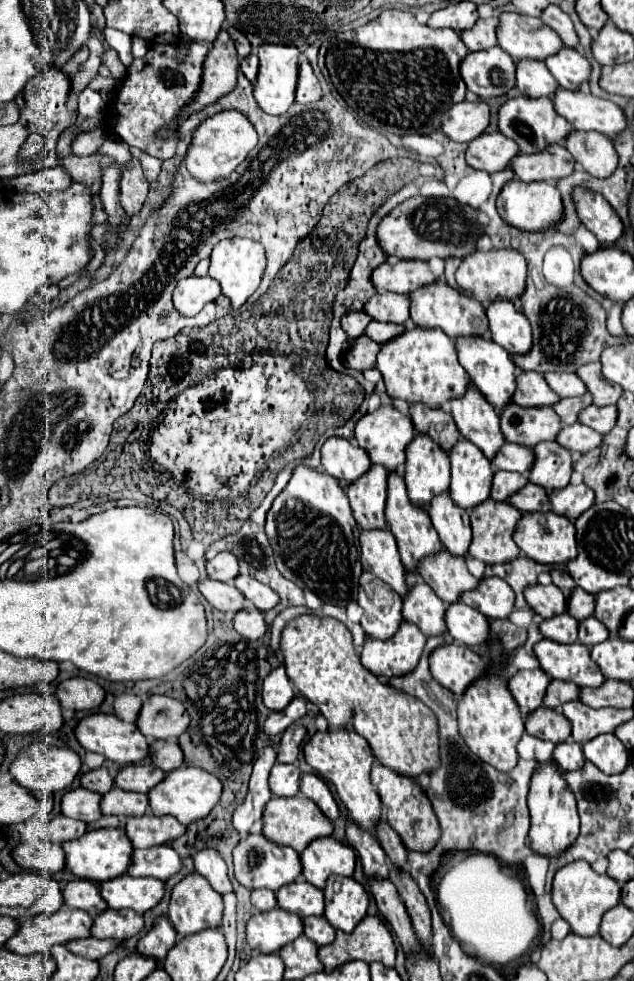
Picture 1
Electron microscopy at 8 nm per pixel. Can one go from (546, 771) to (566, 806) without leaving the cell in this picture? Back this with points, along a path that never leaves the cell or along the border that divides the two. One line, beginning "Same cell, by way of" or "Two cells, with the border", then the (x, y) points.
Same cell, by way of (547, 802)

